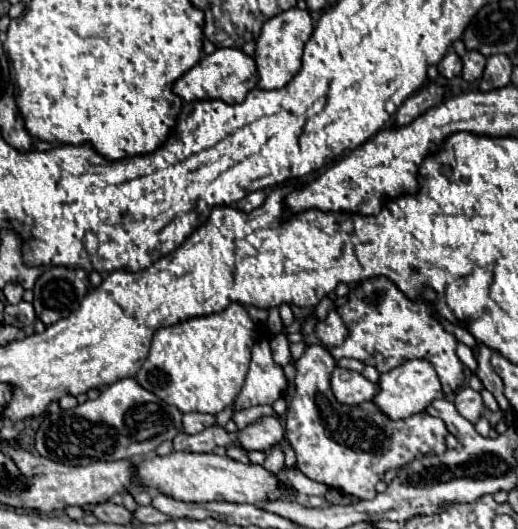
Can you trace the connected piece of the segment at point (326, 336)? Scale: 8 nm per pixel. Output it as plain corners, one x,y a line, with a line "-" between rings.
331,311
323,323
317,323
317,337
323,347
331,349
347,339
347,327
343,325
343,319

